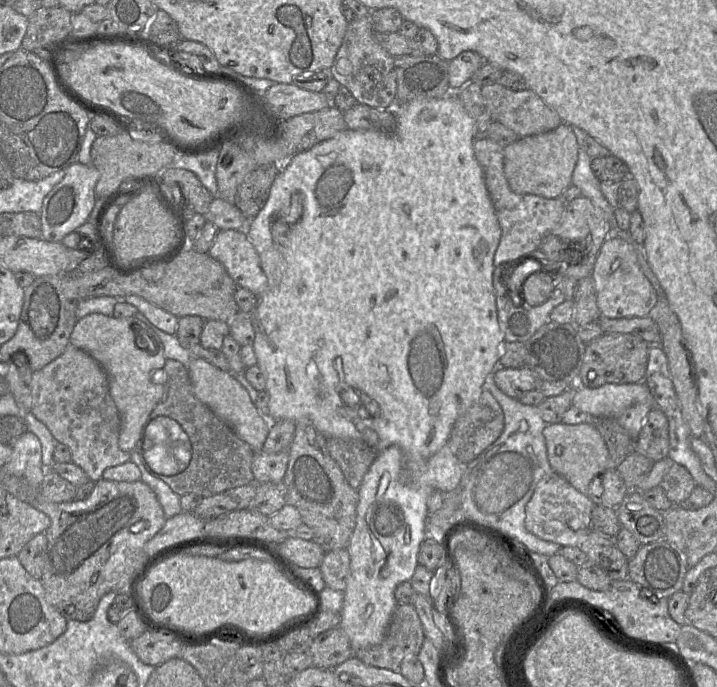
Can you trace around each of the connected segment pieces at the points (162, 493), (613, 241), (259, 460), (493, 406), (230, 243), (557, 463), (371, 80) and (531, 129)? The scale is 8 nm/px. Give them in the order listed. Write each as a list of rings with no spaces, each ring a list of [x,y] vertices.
[[[134,449],[131,454],[130,461],[138,466],[141,472],[141,481],[147,484],[155,493],[167,518],[171,518],[182,512],[180,506],[180,495],[173,490],[161,479],[151,475],[145,468],[139,454]]]
[[[609,236],[599,250],[591,277],[602,317],[619,319],[651,316],[657,294],[641,270],[634,242],[621,236]]]
[[[262,450],[254,454],[252,473],[257,484],[282,482],[289,460],[288,451],[265,453]]]
[[[483,390],[476,402],[474,402],[456,420],[448,445],[453,454],[463,464],[467,465],[480,453],[493,444],[504,429],[504,414],[495,397],[488,390]]]
[[[245,227],[219,230],[208,254],[223,265],[238,287],[246,288],[256,296],[264,291],[266,275]]]
[[[591,423],[547,424],[543,429],[543,435],[552,470],[583,494],[587,495],[589,484],[597,475],[612,466],[607,446],[599,431]]]
[[[370,15],[355,17],[348,23],[343,42],[330,67],[330,75],[345,86],[358,103],[373,108],[394,105],[397,93],[394,57],[376,40]]]
[[[493,83],[483,85],[481,93],[490,110],[492,121],[502,123],[514,131],[519,138],[545,134],[562,124],[557,112],[530,89],[513,91],[501,84]]]

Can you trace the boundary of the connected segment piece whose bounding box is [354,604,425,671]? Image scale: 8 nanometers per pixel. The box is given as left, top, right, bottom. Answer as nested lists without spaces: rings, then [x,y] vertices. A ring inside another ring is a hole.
[[[398,604],[383,641],[372,647],[360,649],[355,652],[354,656],[367,665],[399,671],[401,662],[405,657],[418,655],[424,639],[423,627],[414,606],[412,604]]]

